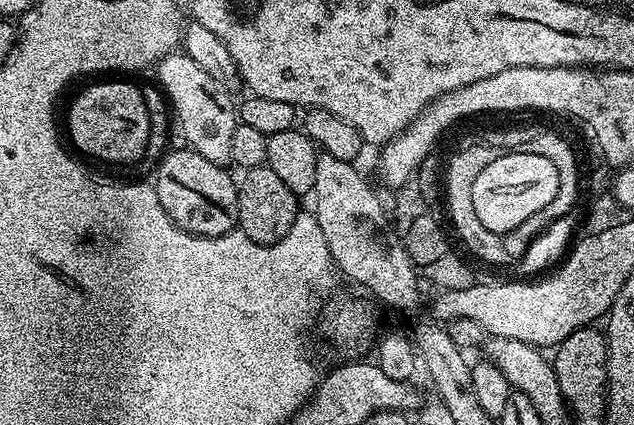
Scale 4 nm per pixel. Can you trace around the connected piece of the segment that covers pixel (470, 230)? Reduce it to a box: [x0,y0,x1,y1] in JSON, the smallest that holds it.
[442,128,510,266]

